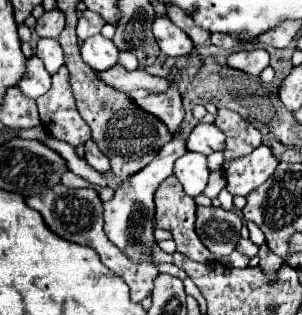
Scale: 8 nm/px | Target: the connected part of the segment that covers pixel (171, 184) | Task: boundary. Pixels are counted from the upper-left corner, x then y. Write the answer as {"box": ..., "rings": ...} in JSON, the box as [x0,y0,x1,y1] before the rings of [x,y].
{"box":[155,175,215,263],"rings":[[[175,175],[167,177],[155,193],[155,225],[173,233],[177,251],[185,253],[189,259],[199,263],[211,263],[215,257],[199,241],[193,219],[195,219],[195,201],[189,197]]]}

